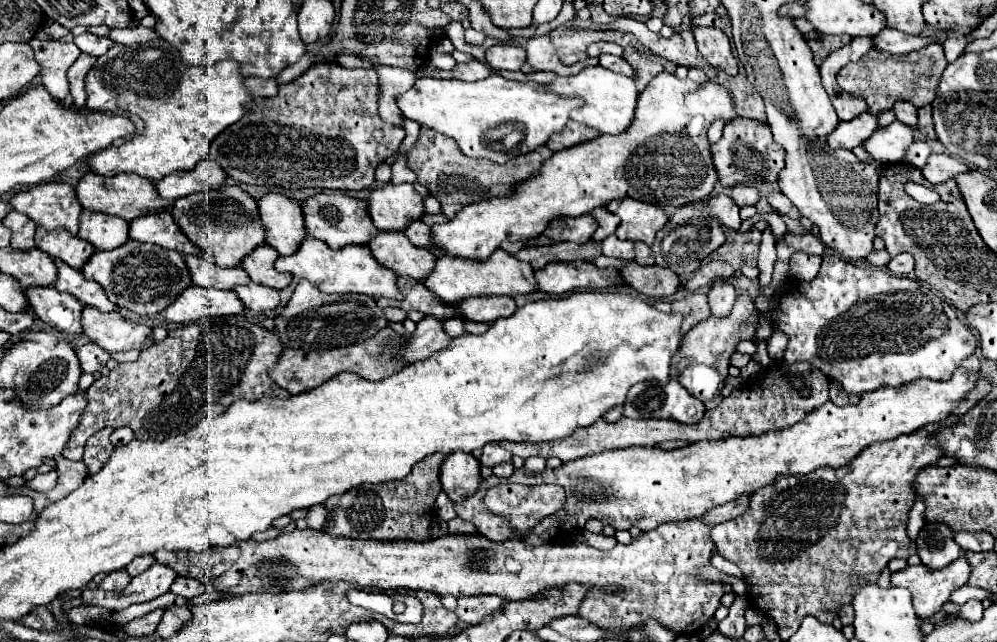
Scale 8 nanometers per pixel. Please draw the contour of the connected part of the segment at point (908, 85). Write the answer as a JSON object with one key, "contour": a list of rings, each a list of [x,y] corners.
{"contour":[[[932,43],[930,47],[912,51],[908,55],[894,55],[888,51],[872,49],[864,59],[856,63],[848,63],[840,69],[838,85],[846,93],[864,99],[868,105],[868,111],[874,115],[892,109],[896,101],[908,101],[916,109],[920,109],[920,107],[932,105],[934,97],[938,95],[938,83],[946,65],[948,61],[944,57],[944,49],[938,43]]]}

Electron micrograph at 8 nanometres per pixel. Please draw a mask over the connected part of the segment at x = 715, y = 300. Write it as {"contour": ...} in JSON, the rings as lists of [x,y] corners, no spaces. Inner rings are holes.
{"contour":[[[716,279],[710,287],[708,299],[710,299],[712,315],[728,315],[730,307],[734,305],[734,299],[736,299],[736,291],[734,291],[732,281],[730,279]]]}

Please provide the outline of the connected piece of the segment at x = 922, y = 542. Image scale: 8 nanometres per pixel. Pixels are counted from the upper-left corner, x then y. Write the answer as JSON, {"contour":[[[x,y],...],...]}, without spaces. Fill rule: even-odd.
{"contour":[[[938,521],[926,523],[922,527],[916,545],[922,563],[934,569],[942,569],[950,565],[962,553],[958,543],[954,543],[952,529],[946,523],[938,523]]]}

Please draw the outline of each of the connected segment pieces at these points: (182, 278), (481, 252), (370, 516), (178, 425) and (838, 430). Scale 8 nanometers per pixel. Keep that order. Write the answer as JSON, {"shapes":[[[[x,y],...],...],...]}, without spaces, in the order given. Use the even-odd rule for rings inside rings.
{"shapes":[[[[126,241],[122,247],[110,251],[96,251],[80,269],[86,279],[98,281],[108,299],[124,309],[140,315],[152,315],[166,309],[186,287],[192,285],[188,267],[178,251],[164,249],[154,243]]],[[[660,73],[640,93],[638,115],[630,125],[630,131],[624,131],[622,135],[600,135],[590,143],[580,143],[574,149],[554,153],[542,165],[538,177],[522,183],[522,187],[518,187],[518,191],[514,191],[510,199],[490,199],[466,205],[462,211],[458,211],[458,215],[454,215],[454,221],[450,219],[442,225],[434,225],[430,239],[448,257],[486,261],[492,257],[502,241],[526,241],[530,237],[538,237],[552,219],[578,217],[594,211],[596,207],[604,207],[612,199],[632,197],[658,207],[682,207],[700,201],[712,193],[718,181],[718,173],[706,139],[706,131],[716,119],[722,119],[724,123],[738,119],[732,93],[726,87],[710,79],[706,79],[704,83],[696,83],[688,77],[678,79],[672,73]]],[[[444,453],[428,455],[426,459],[422,459],[422,463],[412,467],[406,479],[368,487],[354,487],[346,491],[346,495],[336,495],[334,499],[328,499],[326,509],[330,513],[330,521],[324,531],[334,537],[350,537],[350,539],[426,541],[428,529],[436,517],[434,501],[442,491],[438,469],[444,457],[446,457]]],[[[240,315],[206,317],[200,323],[170,329],[164,341],[140,351],[140,357],[134,363],[120,363],[116,369],[108,371],[106,375],[102,375],[98,381],[90,385],[86,397],[88,405],[82,411],[82,423],[78,425],[78,431],[74,431],[74,439],[70,439],[62,455],[72,461],[82,461],[86,441],[94,435],[94,421],[100,421],[102,427],[112,427],[112,429],[130,427],[136,439],[164,441],[168,437],[186,433],[200,419],[208,415],[214,417],[224,413],[232,401],[238,399],[256,401],[262,397],[288,399],[290,393],[270,379],[270,369],[278,363],[282,351],[284,351],[284,343],[278,339],[276,331],[268,331],[256,323],[246,321]],[[94,407],[102,407],[100,415],[94,415]]],[[[958,367],[948,381],[918,379],[902,387],[882,387],[864,393],[858,405],[838,407],[828,401],[786,429],[750,437],[698,441],[672,451],[662,451],[660,447],[612,449],[562,463],[556,469],[544,469],[542,473],[520,467],[510,475],[510,483],[558,483],[566,489],[564,509],[546,517],[528,533],[528,543],[532,545],[552,541],[556,527],[568,531],[576,525],[582,529],[590,519],[598,519],[614,529],[630,529],[636,525],[642,531],[650,531],[660,523],[702,517],[714,505],[734,501],[742,493],[754,493],[772,483],[778,475],[806,475],[826,465],[842,467],[870,443],[896,439],[902,433],[918,431],[930,423],[942,423],[958,409],[976,383],[978,375],[974,371]]]]}

